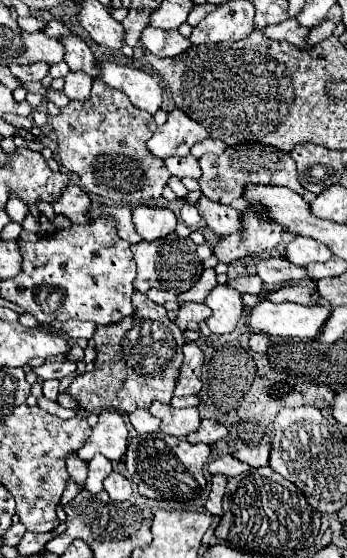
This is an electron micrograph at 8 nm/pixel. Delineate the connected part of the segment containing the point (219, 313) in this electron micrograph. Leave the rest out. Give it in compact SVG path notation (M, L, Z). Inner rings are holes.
M216 286L204 300L204 304L212 310L212 316L206 320L208 328L214 334L232 332L238 320L244 314L242 294L230 286Z

